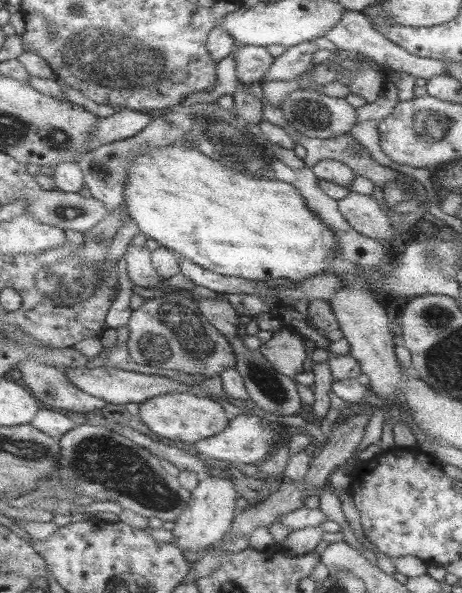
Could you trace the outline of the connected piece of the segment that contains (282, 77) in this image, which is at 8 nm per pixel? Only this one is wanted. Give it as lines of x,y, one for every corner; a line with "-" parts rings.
306,42
305,44
290,47
287,52
279,56
271,66
268,76
262,80
262,84
268,81
295,81
305,72
309,72
314,67
314,56
320,50
316,42

